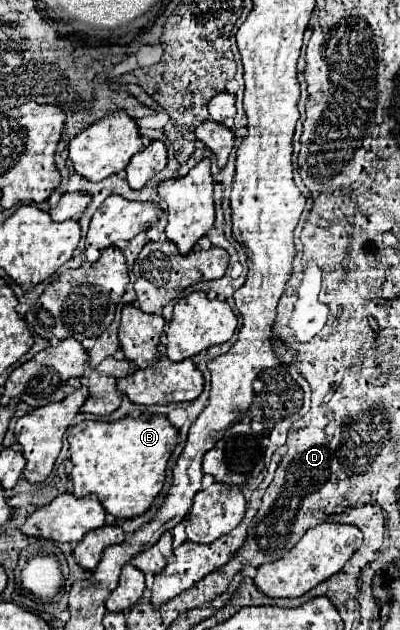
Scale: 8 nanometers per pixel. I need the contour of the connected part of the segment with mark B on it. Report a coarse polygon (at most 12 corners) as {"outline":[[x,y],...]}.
{"outline":[[167,416],[71,428],[73,494],[115,518],[163,490]]}

